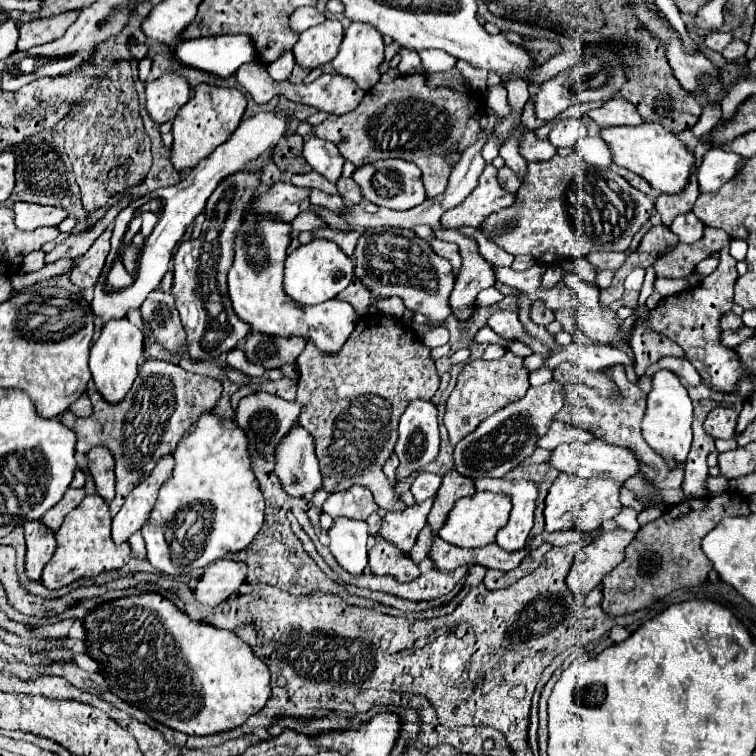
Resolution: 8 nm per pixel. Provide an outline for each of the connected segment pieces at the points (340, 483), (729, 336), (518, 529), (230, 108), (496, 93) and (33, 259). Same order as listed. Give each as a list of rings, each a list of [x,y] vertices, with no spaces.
[[[386,315],[360,317],[354,333],[336,355],[326,355],[318,351],[312,343],[308,343],[296,359],[296,367],[300,373],[296,401],[304,405],[300,425],[314,437],[314,449],[320,461],[324,489],[328,493],[336,493],[352,485],[364,485],[374,493],[376,503],[386,513],[406,507],[400,495],[394,491],[394,485],[382,473],[386,459],[394,453],[394,445],[398,439],[398,421],[412,399],[432,399],[440,381],[430,357],[430,349],[416,337],[412,329],[398,323],[402,321]]]
[[[742,327],[740,331],[724,331],[724,333],[722,333],[722,343],[724,343],[726,347],[734,349],[734,347],[738,347],[738,343],[746,341],[748,337],[754,337],[754,331],[748,329],[748,327]]]
[[[476,479],[474,481],[476,491],[496,491],[496,493],[508,493],[512,497],[512,513],[496,535],[498,547],[504,551],[520,551],[528,543],[528,533],[534,523],[534,499],[538,495],[538,489],[532,481],[506,481],[506,479]]]
[[[198,85],[190,97],[190,101],[178,111],[172,127],[174,143],[170,149],[170,161],[176,171],[190,169],[198,165],[202,159],[206,159],[218,145],[226,143],[230,135],[234,133],[234,127],[238,127],[242,115],[246,109],[246,95],[238,89],[220,89],[210,85]]]
[[[501,84],[492,87],[488,91],[486,103],[490,109],[498,111],[498,113],[496,113],[498,119],[504,119],[506,115],[509,115],[512,112],[507,101],[507,91]]]
[[[41,250],[29,253],[23,259],[21,271],[25,273],[38,271],[39,269],[44,267],[44,257],[45,253]]]

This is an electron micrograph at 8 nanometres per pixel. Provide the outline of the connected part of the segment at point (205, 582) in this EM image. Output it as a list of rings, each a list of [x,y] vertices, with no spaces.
[[[230,559],[214,561],[212,565],[206,567],[204,575],[200,577],[200,581],[194,589],[196,601],[210,605],[210,607],[220,605],[234,591],[240,589],[240,585],[246,579],[246,571],[248,571],[248,567],[238,561],[230,561]]]

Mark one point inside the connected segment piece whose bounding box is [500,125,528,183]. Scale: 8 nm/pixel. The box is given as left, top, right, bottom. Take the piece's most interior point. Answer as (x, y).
(513, 159)

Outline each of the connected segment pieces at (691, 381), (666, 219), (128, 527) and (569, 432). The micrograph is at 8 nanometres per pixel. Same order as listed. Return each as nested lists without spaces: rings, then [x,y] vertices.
[[[664,357],[664,359],[660,359],[658,363],[651,365],[646,370],[646,374],[653,375],[662,369],[670,369],[670,371],[674,371],[674,373],[676,373],[684,383],[688,383],[688,385],[702,385],[700,375],[696,373],[696,369],[690,365],[690,361],[688,361],[688,359]]]
[[[696,175],[690,177],[690,183],[686,185],[686,189],[678,195],[660,195],[656,199],[656,211],[660,213],[662,217],[662,225],[670,227],[674,217],[682,215],[682,213],[690,213],[694,203],[696,203],[696,197],[698,197],[698,181],[696,181]]]
[[[170,455],[162,457],[160,463],[154,467],[150,477],[142,481],[132,493],[126,497],[126,503],[112,519],[112,541],[116,545],[126,543],[128,537],[144,527],[150,517],[150,511],[156,503],[158,491],[166,479],[170,479],[170,471],[174,469],[174,459]]]
[[[554,421],[554,423],[550,425],[548,433],[546,433],[542,439],[538,439],[538,447],[552,451],[552,449],[556,449],[556,447],[562,445],[562,443],[594,441],[594,439],[596,439],[596,437],[594,437],[592,433],[586,433],[586,431],[578,429],[578,427],[566,425],[566,423],[562,423],[562,421]]]

